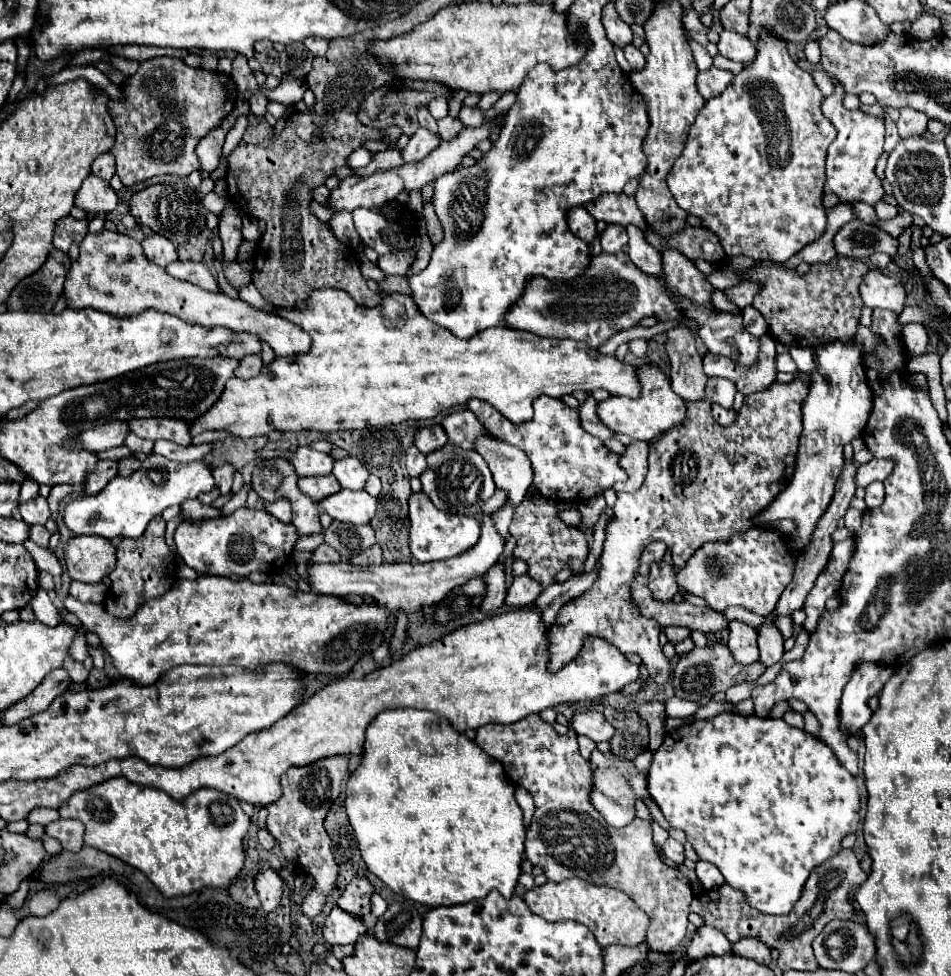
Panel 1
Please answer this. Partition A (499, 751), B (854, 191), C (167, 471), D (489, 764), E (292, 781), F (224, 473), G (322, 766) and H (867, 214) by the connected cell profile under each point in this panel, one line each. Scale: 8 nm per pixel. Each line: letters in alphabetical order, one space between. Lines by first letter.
A
B
C
D
E G
F
H

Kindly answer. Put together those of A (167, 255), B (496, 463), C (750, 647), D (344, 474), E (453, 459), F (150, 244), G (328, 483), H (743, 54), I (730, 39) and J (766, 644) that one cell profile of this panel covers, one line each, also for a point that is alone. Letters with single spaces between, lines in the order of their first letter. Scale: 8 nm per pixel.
A F
B
C
D
E
G
H I
J

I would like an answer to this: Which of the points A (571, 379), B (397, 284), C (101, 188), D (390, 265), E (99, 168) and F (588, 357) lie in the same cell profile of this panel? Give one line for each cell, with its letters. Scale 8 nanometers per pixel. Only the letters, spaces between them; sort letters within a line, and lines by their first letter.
A F
B
C
D
E

